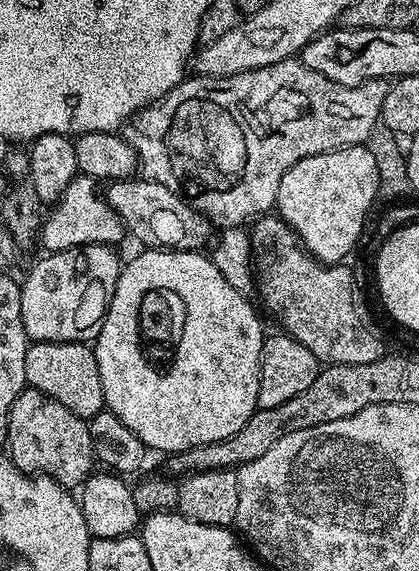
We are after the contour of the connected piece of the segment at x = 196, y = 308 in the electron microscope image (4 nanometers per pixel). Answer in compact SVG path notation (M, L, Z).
M144 250L141 256L136 256L132 261L125 263L120 269L120 277L116 289L108 301L108 312L100 332L94 341L94 351L98 362L98 374L102 378L102 394L107 411L110 411L138 438L142 438L145 449L163 454L190 450L194 446L206 446L210 442L222 442L230 438L230 434L238 434L242 426L256 411L258 402L258 378L260 377L260 351L264 345L265 329L260 329L260 320L256 317L254 309L248 305L248 296L230 286L226 278L218 271L211 259L199 251L177 252L175 250Z

